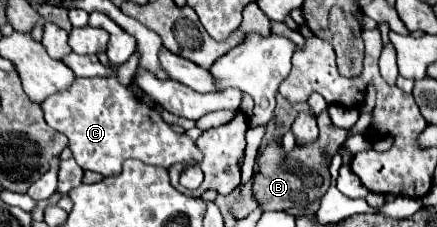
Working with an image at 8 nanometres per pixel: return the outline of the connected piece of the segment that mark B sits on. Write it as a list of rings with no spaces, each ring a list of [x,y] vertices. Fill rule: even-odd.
[[[326,111],[316,116],[316,121],[319,127],[319,135],[314,143],[296,145],[292,151],[284,151],[282,141],[274,139],[258,153],[258,159],[256,159],[258,173],[254,175],[252,195],[258,201],[262,211],[290,211],[290,209],[296,209],[296,207],[300,209],[300,207],[310,205],[314,199],[322,197],[328,191],[330,171],[326,167],[322,151],[326,149],[330,155],[336,153],[340,143],[346,141],[348,131],[334,127]],[[298,175],[302,175],[302,179]]]

